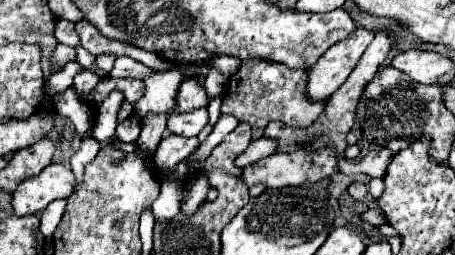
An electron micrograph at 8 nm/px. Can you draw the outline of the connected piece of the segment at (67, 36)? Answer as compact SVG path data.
M59 20L59 22L57 22L57 28L55 28L55 36L57 36L57 41L59 43L66 44L73 48L80 45L79 36L78 34L75 34L71 22Z

